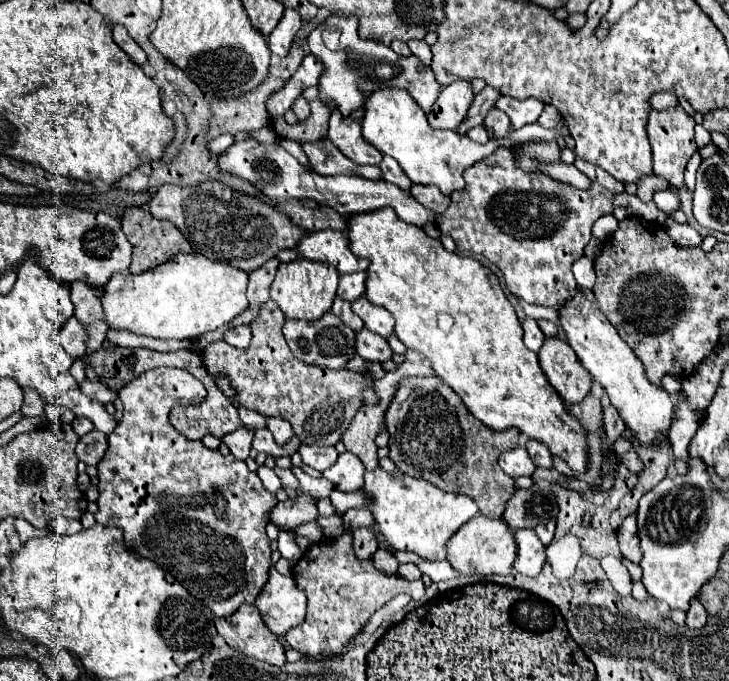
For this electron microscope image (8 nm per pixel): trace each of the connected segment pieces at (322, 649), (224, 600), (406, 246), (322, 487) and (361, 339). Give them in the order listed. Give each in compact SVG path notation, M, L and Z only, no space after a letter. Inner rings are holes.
M343 532L331 542L313 544L295 564L293 578L297 588L307 596L307 616L303 624L285 634L285 640L307 660L335 660L383 604L397 594L407 594L411 598L421 598L425 594L423 580L409 582L399 574L383 576L375 570L373 562L359 562L353 554L351 532Z
M153 368L153 370L147 370L141 374L141 378L135 378L131 380L123 390L119 390L119 396L121 396L121 402L123 402L123 420L121 424L117 424L117 428L107 434L107 450L105 450L105 456L101 458L101 462L97 464L97 470L99 470L99 512L95 514L95 520L103 526L117 526L123 530L123 536L125 536L125 544L135 550L139 556L155 562L159 568L167 570L179 584L183 584L195 598L199 598L201 602L205 602L205 606L209 606L215 616L229 616L233 614L243 602L247 604L253 604L261 586L267 582L267 574L269 574L269 566L271 566L271 548L269 548L269 538L265 534L265 526L267 526L267 514L269 510L277 504L277 498L275 494L267 492L259 480L259 476L255 472L251 472L247 468L245 462L237 460L233 454L229 456L221 456L219 450L209 450L203 446L203 442L199 440L189 440L185 438L183 434L179 434L171 422L169 422L169 410L172 410L175 406L183 404L185 406L193 404L193 402L199 402L201 396L199 394L205 394L205 388L203 384L191 376L189 372L185 370L179 370L179 368Z
M391 208L347 216L347 232L351 252L369 260L365 298L391 312L397 338L431 362L435 374L459 394L467 410L491 430L517 428L529 438L545 442L553 456L561 456L571 470L583 472L587 464L585 432L579 420L563 408L563 400L543 374L537 354L525 348L521 322L517 320L511 302L505 298L497 276L473 258L447 252L441 246L441 240L433 240L423 228L403 222Z
M293 466L291 470L293 470L293 474L295 474L297 480L299 480L299 492L303 492L305 496L309 496L309 498L313 498L313 500L329 498L331 490L333 490L331 482L327 482L325 478L311 478L311 476L307 476L301 468L295 468L295 466Z
M363 328L361 332L357 332L355 348L357 348L357 354L363 360L385 362L385 360L391 358L391 348L389 348L387 340L385 338L379 338L377 334L371 334L367 328Z

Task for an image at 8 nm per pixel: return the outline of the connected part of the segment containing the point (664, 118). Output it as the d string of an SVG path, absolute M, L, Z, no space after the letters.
M671 108L671 110L653 110L649 114L649 124L647 124L647 134L653 150L653 170L657 176L665 178L669 184L675 184L677 188L683 186L683 170L689 158L693 156L693 126L691 118L685 114L685 110Z

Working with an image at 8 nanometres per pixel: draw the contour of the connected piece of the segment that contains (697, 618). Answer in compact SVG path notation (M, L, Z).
M695 596L691 600L691 608L687 612L687 626L691 626L691 628L703 628L705 622L707 622L707 610L701 604L699 596Z

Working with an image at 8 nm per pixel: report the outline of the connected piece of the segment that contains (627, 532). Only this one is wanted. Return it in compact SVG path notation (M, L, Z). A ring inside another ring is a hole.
M635 514L627 516L627 518L621 522L621 526L619 526L619 530L617 530L617 540L619 540L619 548L621 548L621 552L623 552L625 558L629 558L631 562L639 562L639 560L641 560Z

